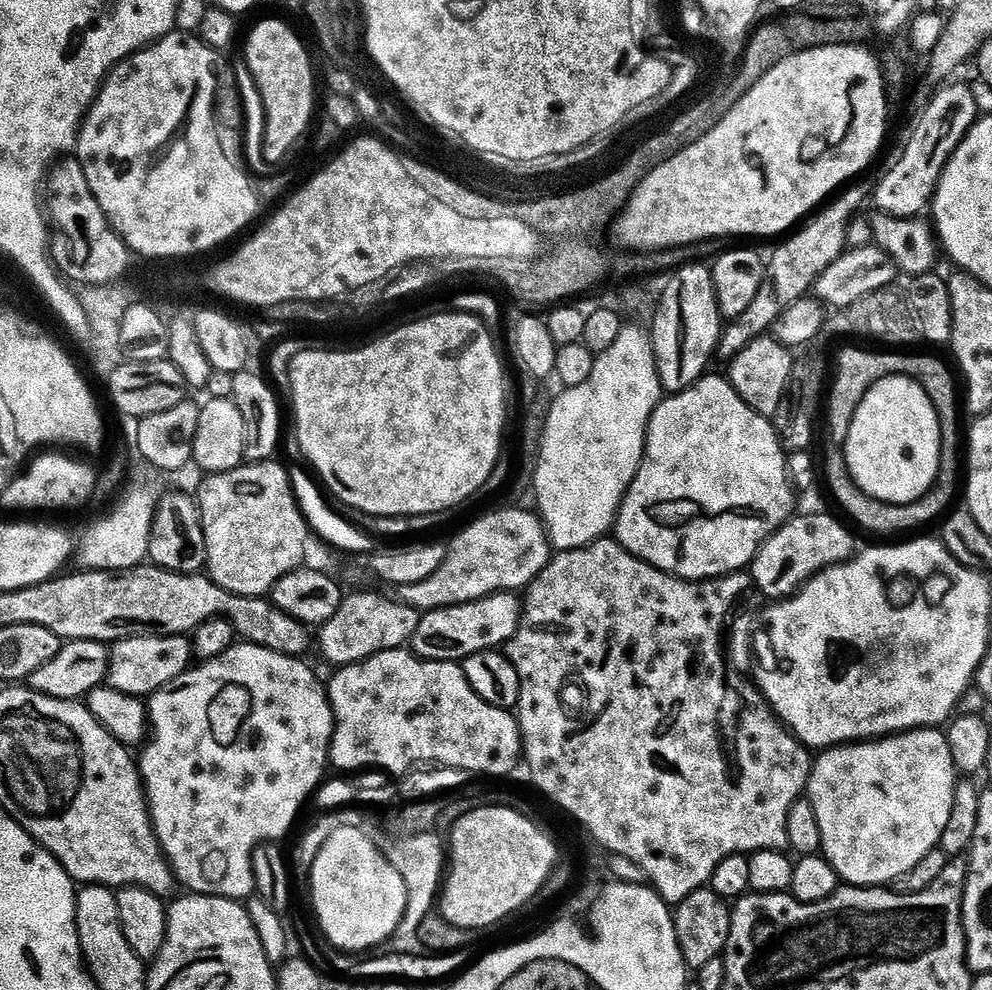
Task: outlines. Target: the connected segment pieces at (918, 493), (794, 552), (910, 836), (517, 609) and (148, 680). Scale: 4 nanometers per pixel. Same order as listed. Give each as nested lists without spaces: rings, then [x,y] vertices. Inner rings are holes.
[[[887,376],[885,380],[879,380],[871,390],[862,398],[862,402],[856,405],[851,413],[852,425],[848,431],[847,440],[843,441],[844,448],[843,459],[848,465],[848,473],[856,480],[856,485],[862,490],[866,490],[866,494],[870,494],[874,498],[878,498],[887,504],[909,504],[918,498],[922,498],[922,494],[926,494],[931,490],[933,482],[936,481],[936,475],[940,469],[940,419],[934,410],[934,406],[930,402],[930,398],[926,394],[926,390],[922,390],[922,386],[916,380],[910,379],[908,376]]]
[[[793,515],[792,519],[787,520],[760,547],[750,565],[753,585],[762,595],[769,596],[769,601],[779,602],[795,596],[807,580],[819,572],[825,572],[827,568],[833,568],[835,564],[844,564],[858,551],[856,540],[852,537],[853,529],[843,519],[840,521],[832,516],[800,515]]]
[[[915,728],[854,744],[825,748],[815,757],[806,798],[818,814],[822,830],[822,855],[834,866],[845,885],[857,888],[888,886],[906,870],[914,870],[926,854],[940,847],[942,830],[954,810],[958,773],[950,754],[950,742],[940,728]]]
[[[495,592],[469,604],[439,608],[421,615],[418,630],[414,630],[410,650],[424,660],[462,662],[470,654],[500,650],[507,645],[520,625],[522,600],[515,592]]]
[[[135,636],[117,640],[110,648],[107,687],[127,696],[147,698],[166,682],[174,682],[194,664],[194,644],[188,636]]]

